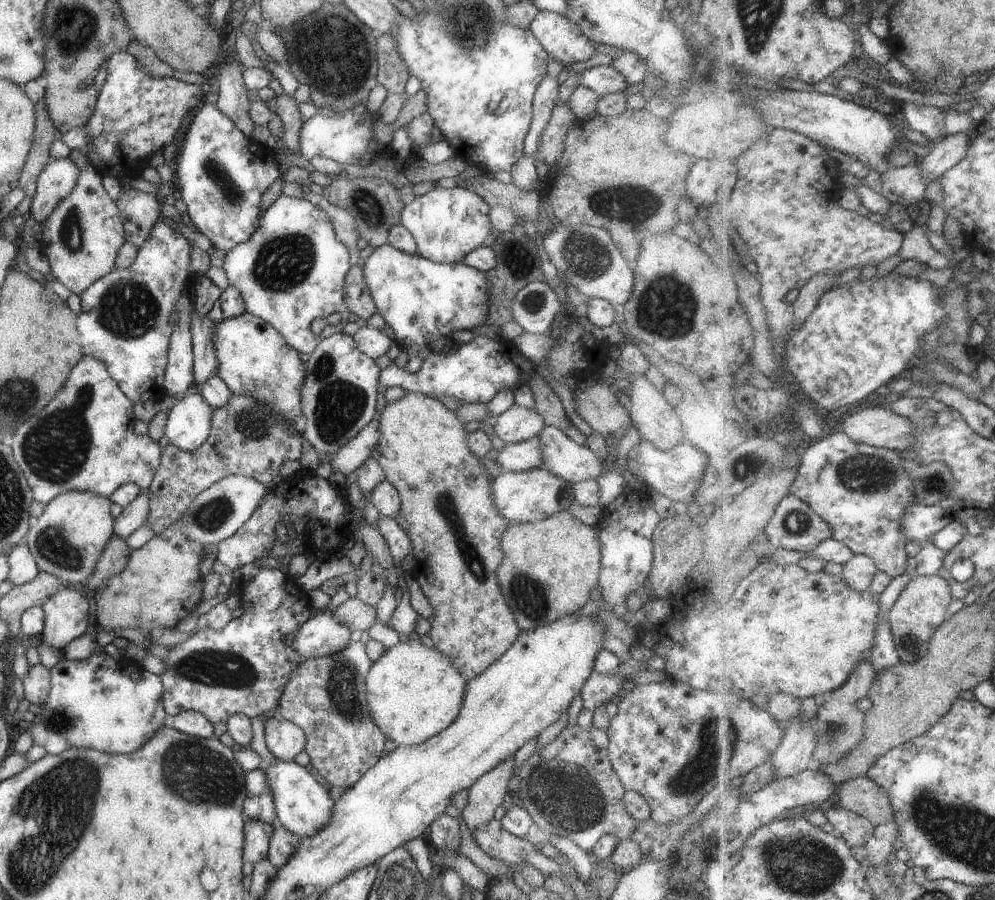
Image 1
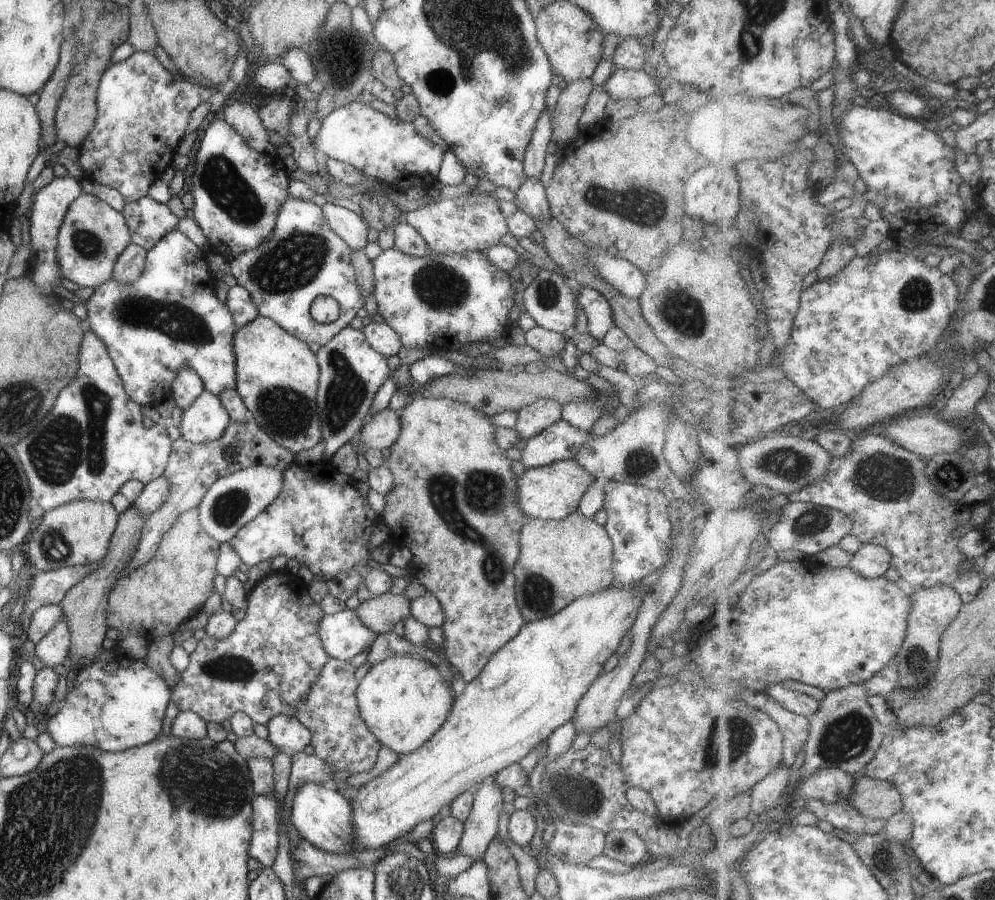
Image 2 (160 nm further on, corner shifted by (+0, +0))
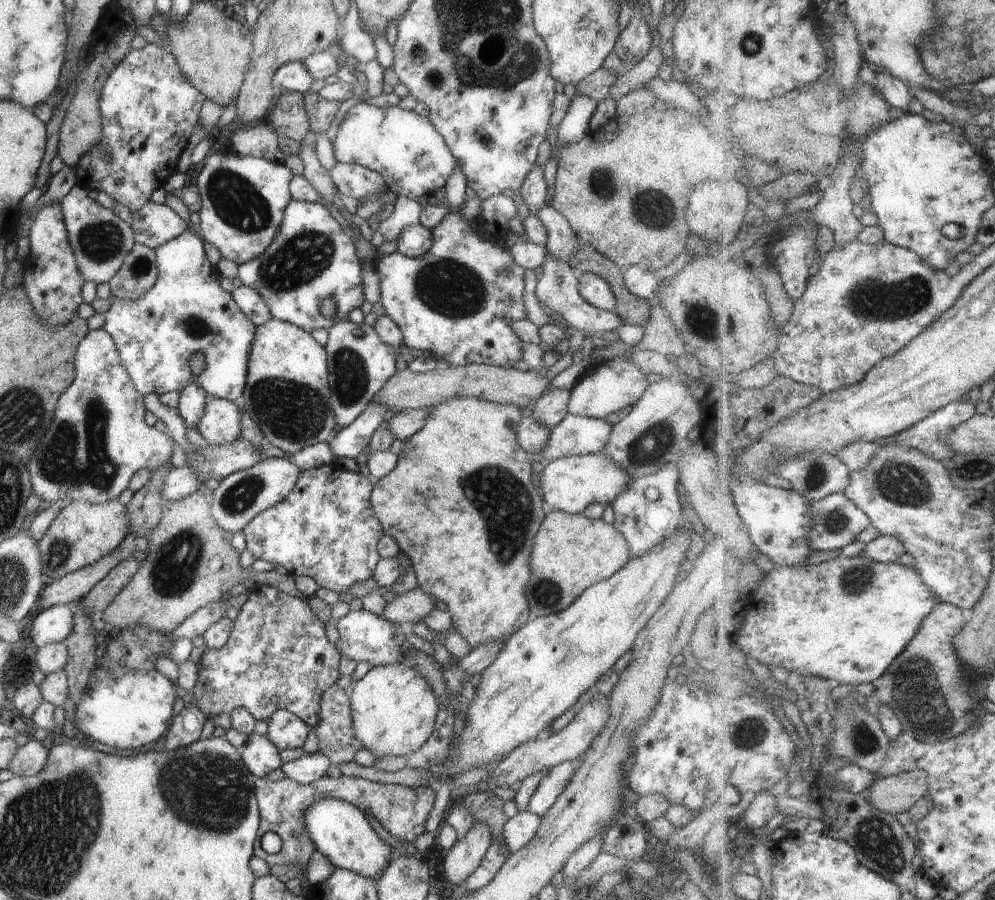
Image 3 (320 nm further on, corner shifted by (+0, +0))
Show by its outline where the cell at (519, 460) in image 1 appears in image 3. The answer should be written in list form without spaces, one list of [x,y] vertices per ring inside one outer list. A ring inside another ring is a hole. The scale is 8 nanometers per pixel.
[[[567,413],[565,418],[558,422],[550,430],[544,449],[540,452],[541,458],[546,462],[567,455],[586,455],[587,453],[599,453],[604,449],[609,438],[611,423],[607,423],[603,417],[580,417]]]

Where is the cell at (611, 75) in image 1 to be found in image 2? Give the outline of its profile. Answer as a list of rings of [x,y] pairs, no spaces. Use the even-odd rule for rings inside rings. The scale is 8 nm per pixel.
[[[616,69],[603,86],[611,100],[635,99],[649,95],[661,95],[657,79],[647,75],[643,70]]]

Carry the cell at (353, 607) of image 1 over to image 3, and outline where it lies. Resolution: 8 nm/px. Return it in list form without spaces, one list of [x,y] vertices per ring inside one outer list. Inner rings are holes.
[[[417,588],[405,593],[397,593],[391,602],[386,603],[380,616],[398,625],[401,622],[414,624],[419,620],[422,621],[433,609],[433,598]]]

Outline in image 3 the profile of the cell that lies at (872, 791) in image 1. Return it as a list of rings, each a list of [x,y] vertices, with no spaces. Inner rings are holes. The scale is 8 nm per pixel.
[[[916,770],[890,777],[877,776],[865,796],[876,809],[895,815],[910,811],[928,792],[928,774]]]

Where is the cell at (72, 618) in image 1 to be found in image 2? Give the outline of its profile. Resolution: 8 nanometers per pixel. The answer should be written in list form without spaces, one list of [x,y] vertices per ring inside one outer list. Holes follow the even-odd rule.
[[[62,614],[62,619],[39,640],[34,643],[34,655],[47,667],[61,664],[67,656],[70,643],[69,629]]]

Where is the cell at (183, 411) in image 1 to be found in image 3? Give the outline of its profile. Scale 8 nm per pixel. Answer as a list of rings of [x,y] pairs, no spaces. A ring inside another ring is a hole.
[[[209,396],[196,429],[210,446],[226,445],[240,436],[241,415],[238,402]]]

